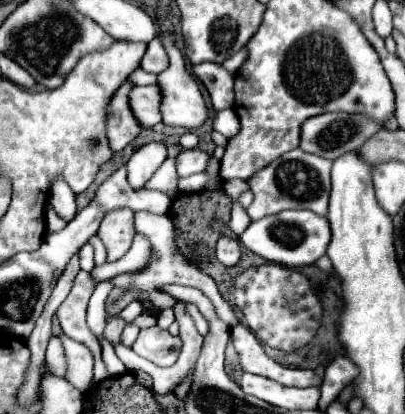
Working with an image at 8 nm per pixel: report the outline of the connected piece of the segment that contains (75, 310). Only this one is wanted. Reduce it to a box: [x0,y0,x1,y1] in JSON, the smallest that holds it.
[56,271,109,383]

